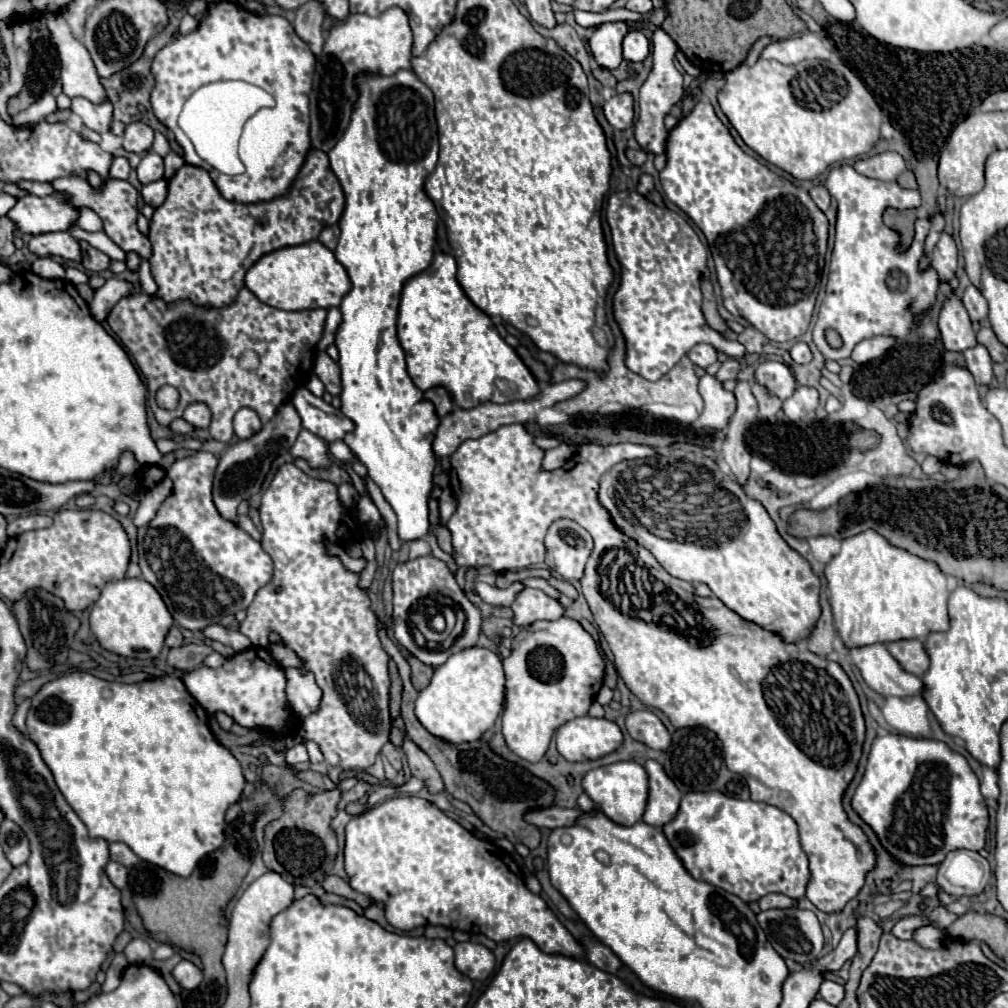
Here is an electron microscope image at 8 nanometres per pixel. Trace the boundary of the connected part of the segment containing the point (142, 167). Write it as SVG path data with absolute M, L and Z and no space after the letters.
M147 152L137 166L137 176L141 184L149 184L163 178L163 158L155 152Z

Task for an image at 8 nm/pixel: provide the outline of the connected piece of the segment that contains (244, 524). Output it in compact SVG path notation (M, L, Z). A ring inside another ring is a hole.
M237 516L235 524L237 524L239 528L243 528L245 532L249 532L249 534L251 534L255 540L261 540L261 534L259 534L259 530L255 528L255 524L251 522L251 518L249 518L249 516Z

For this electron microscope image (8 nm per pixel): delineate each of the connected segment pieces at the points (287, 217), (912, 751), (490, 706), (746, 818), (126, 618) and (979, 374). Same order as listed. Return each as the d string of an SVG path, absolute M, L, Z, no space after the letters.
M309 150L307 160L287 196L259 202L227 202L207 170L183 164L169 180L167 200L153 212L149 240L153 244L151 272L165 302L189 298L195 304L225 306L243 288L243 276L263 254L317 240L321 230L337 224L345 208L345 194L329 168L325 152Z
M903 734L877 736L869 754L865 776L855 790L853 808L877 832L881 844L901 864L939 864L951 850L981 850L985 846L989 814L979 792L979 780L969 768L967 760L939 740L911 738Z
M467 648L465 652L453 654L441 668L435 668L431 684L419 692L415 702L415 716L425 726L427 732L441 738L447 744L461 744L461 742L475 742L479 740L503 712L503 696L505 696L505 674L501 660L495 652L487 648Z
M689 792L681 800L677 818L663 826L663 834L667 836L671 848L681 858L687 872L695 880L723 888L739 896L747 904L757 902L769 892L781 892L795 900L805 896L811 870L809 870L807 854L803 852L799 842L797 824L787 812L771 804L753 802L753 800L737 800L737 798L723 796L721 792Z
M123 578L105 584L101 598L91 608L89 626L103 650L131 658L155 658L163 648L167 630L173 626L173 618L151 584L141 578Z
M977 344L975 348L965 350L963 354L965 354L967 370L973 374L975 382L989 386L993 380L993 362L991 362L989 352L981 344Z

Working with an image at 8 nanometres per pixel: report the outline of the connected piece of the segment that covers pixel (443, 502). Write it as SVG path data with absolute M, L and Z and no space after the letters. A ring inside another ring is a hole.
M443 490L441 498L439 498L439 510L441 510L441 522L447 524L447 520L451 518L451 514L455 512L455 498L453 498L453 492L451 490Z

